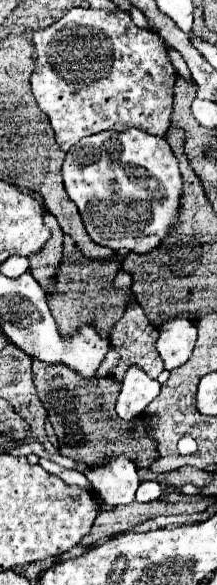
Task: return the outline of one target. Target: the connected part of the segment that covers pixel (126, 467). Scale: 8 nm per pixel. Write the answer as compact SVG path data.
M114 456L104 464L96 464L84 470L92 490L112 506L130 504L140 486L136 464L126 456Z

